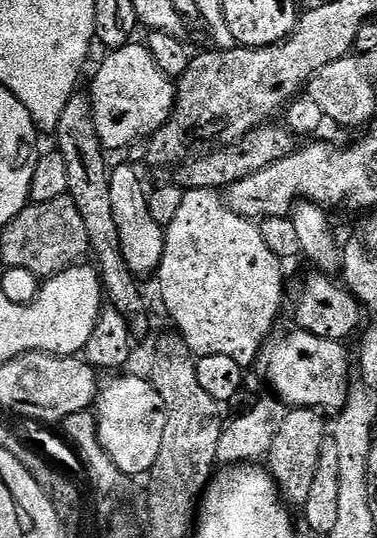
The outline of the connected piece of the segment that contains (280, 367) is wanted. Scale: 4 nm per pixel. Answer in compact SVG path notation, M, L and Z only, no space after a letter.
M293 331L287 337L282 337L270 350L264 353L266 357L266 377L274 388L273 396L286 404L286 407L295 409L316 409L327 414L336 415L346 406L348 396L348 376L346 377L346 353L343 346L336 341L320 339L320 335L312 335L301 331Z

